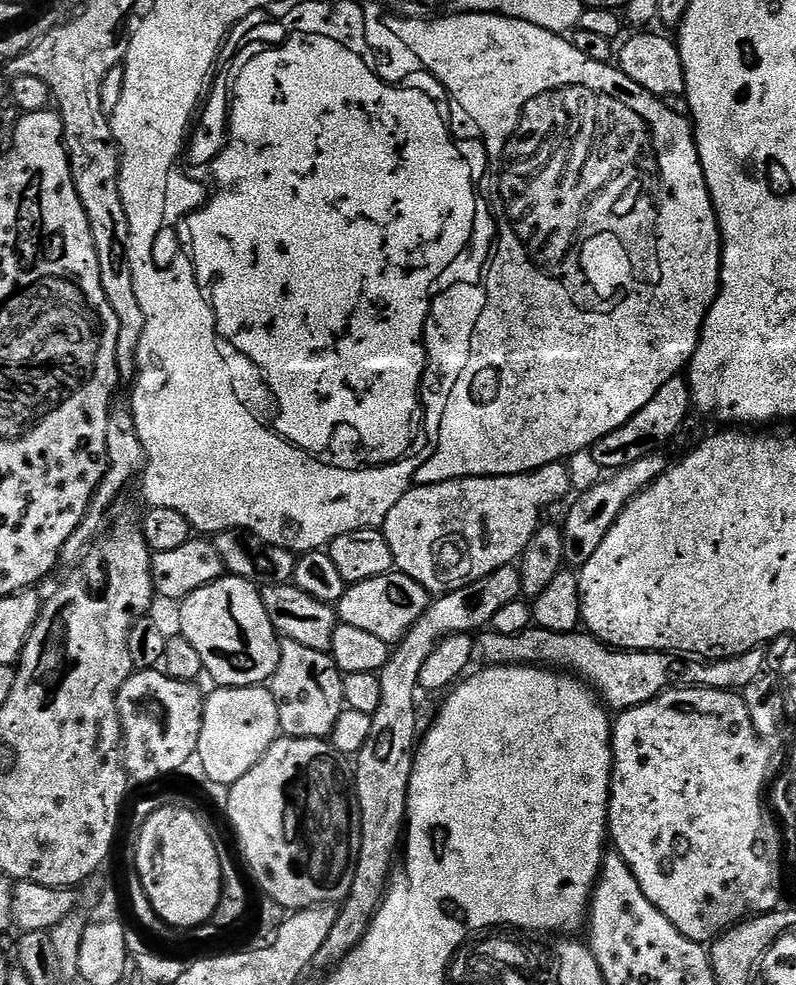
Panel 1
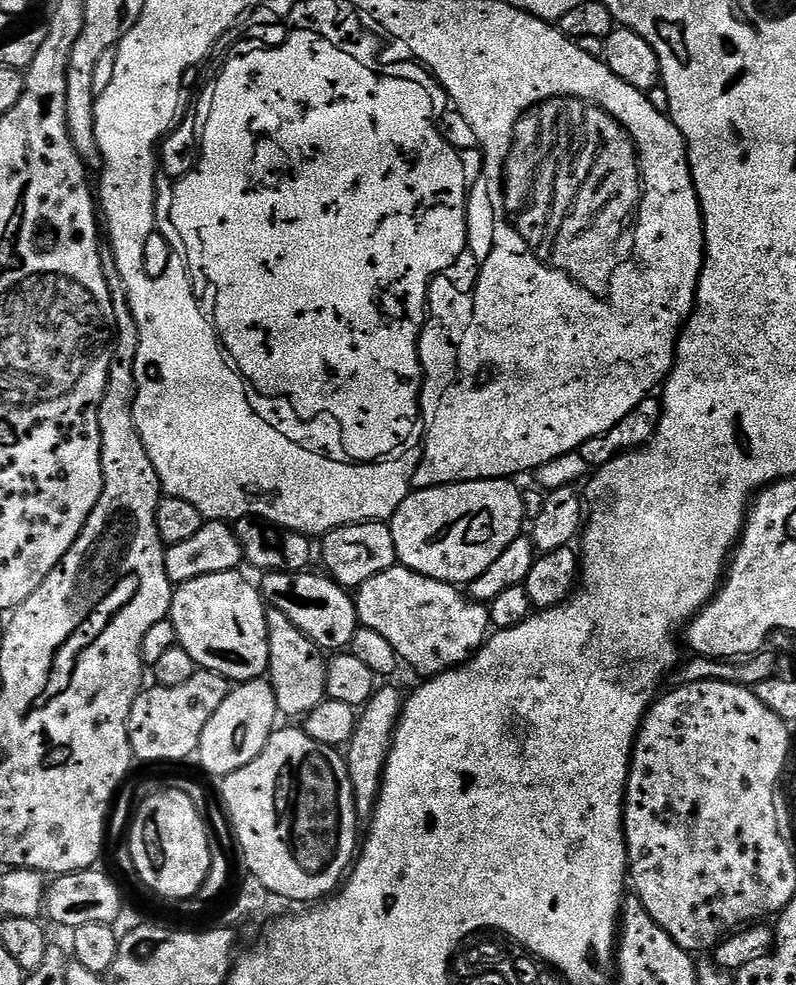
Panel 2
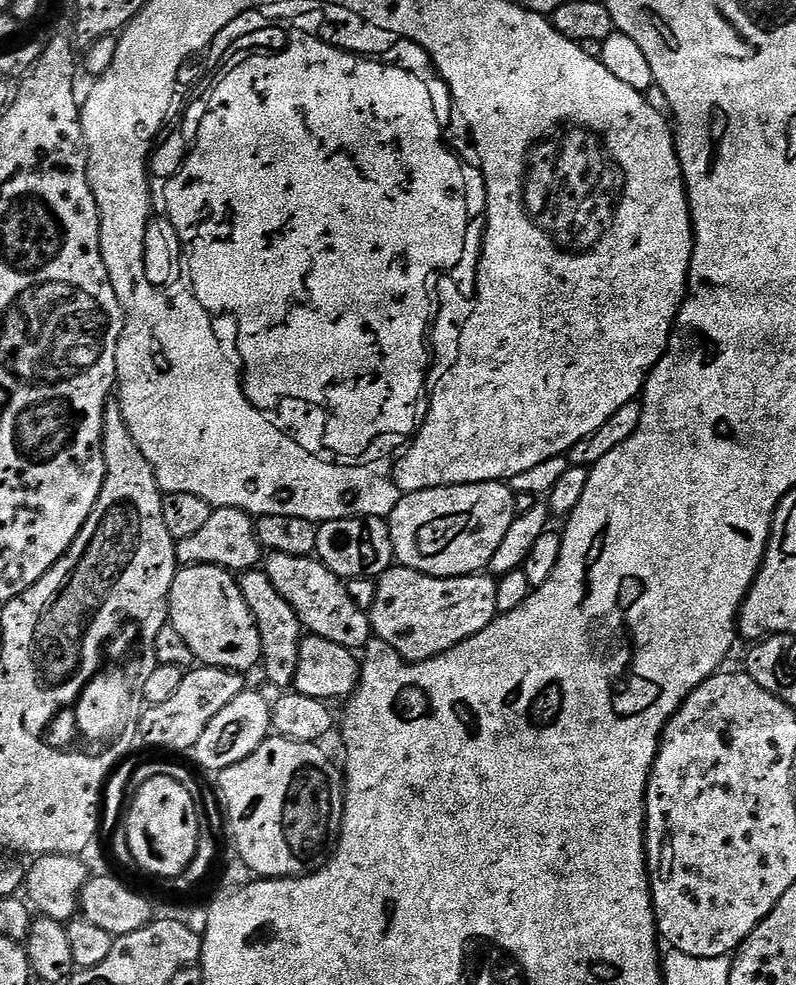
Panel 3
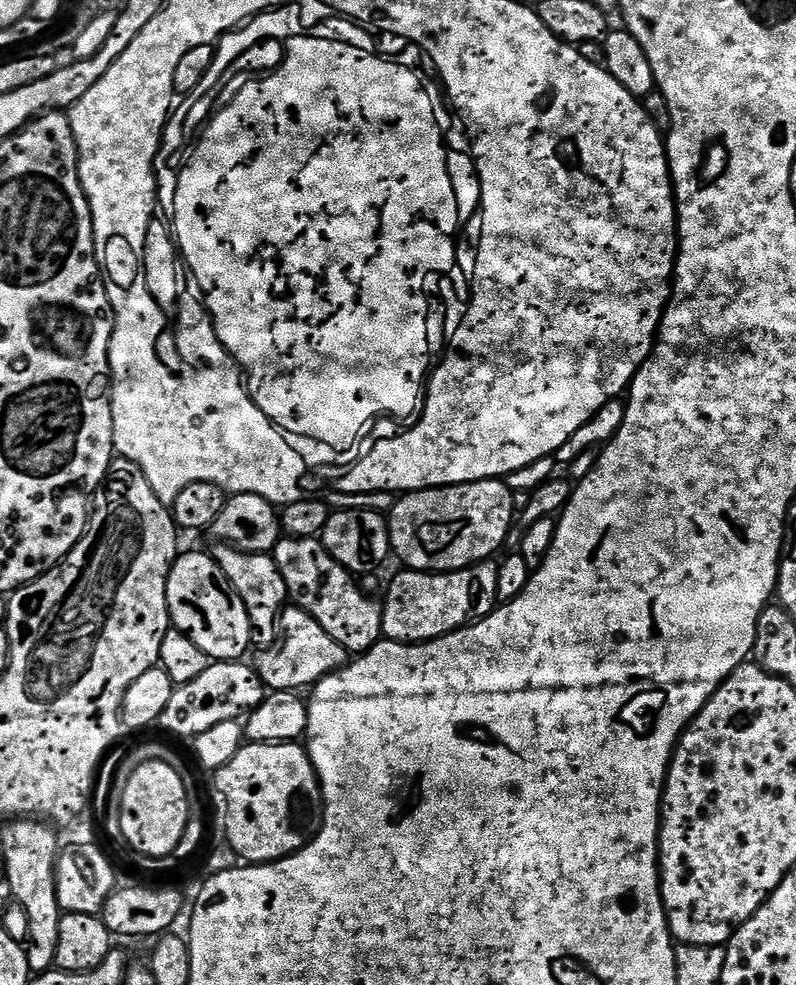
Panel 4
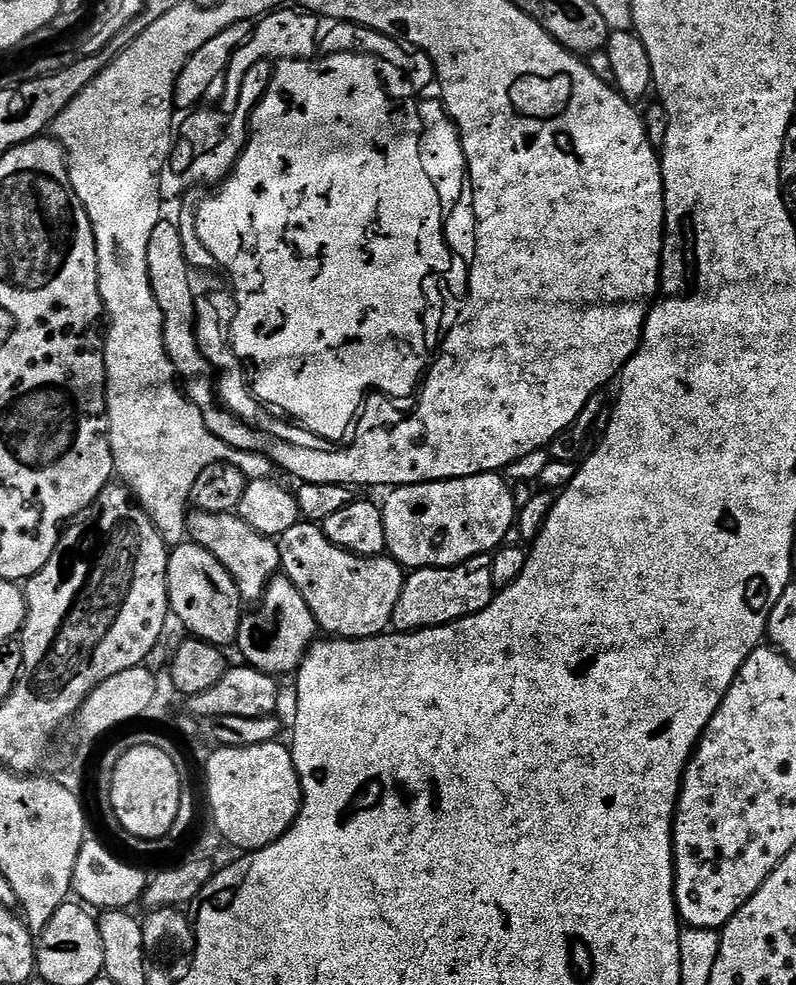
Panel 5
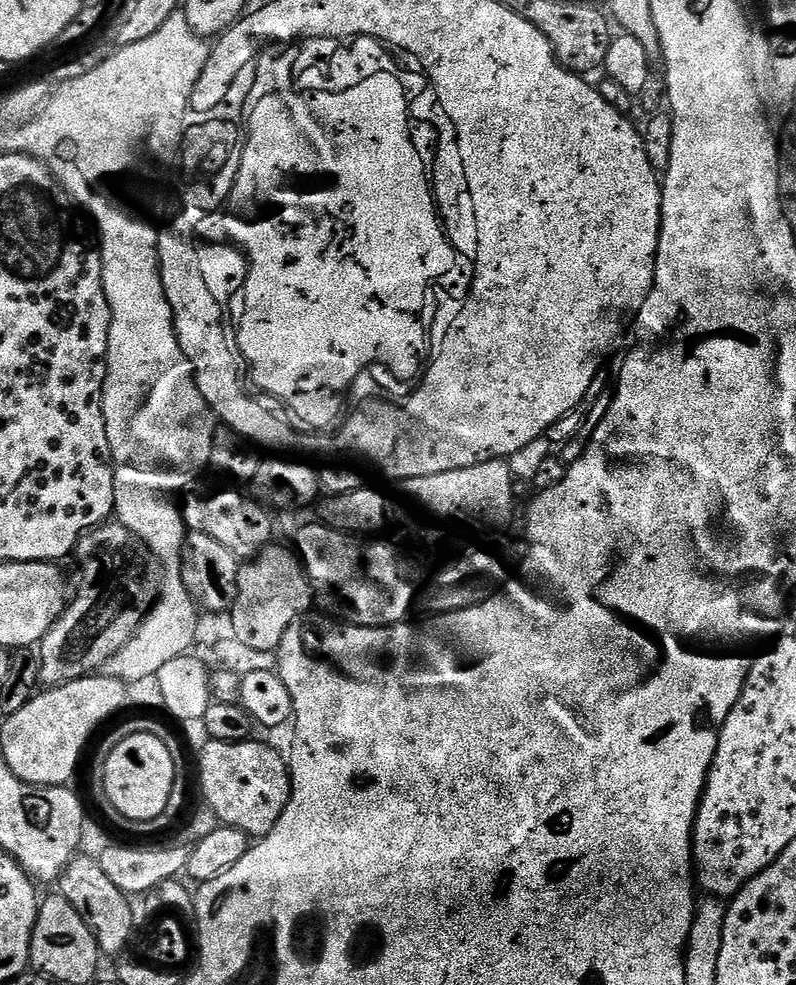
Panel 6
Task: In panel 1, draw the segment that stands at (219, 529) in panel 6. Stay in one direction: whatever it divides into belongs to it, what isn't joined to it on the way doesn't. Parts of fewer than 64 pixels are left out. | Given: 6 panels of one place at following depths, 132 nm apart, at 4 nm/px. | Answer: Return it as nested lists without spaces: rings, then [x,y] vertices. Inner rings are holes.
[[[281,639],[278,670],[274,670],[270,691],[278,706],[278,722],[283,735],[294,738],[323,740],[331,737],[334,722],[346,705],[344,703],[344,676],[327,652],[310,650],[293,640]]]

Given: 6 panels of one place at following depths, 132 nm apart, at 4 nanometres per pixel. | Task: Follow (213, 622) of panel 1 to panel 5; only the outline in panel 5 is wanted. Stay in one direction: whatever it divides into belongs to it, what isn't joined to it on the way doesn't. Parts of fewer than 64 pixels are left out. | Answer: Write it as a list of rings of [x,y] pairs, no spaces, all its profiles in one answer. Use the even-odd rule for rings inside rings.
[[[191,542],[177,543],[168,557],[168,602],[170,610],[178,614],[187,631],[195,639],[209,640],[217,646],[228,646],[235,641],[240,629],[242,601],[236,581],[202,546]]]

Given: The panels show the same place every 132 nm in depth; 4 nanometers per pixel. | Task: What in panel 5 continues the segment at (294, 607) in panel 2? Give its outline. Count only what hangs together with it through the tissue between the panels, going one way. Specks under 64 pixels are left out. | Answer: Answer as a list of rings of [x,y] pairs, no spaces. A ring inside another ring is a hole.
[[[301,522],[290,526],[286,534],[278,538],[280,545],[280,566],[283,575],[306,598],[306,606],[314,614],[317,625],[324,628],[329,637],[343,638],[346,640],[364,640],[367,636],[378,636],[389,631],[394,606],[398,606],[398,598],[404,589],[406,579],[405,569],[391,555],[381,554],[378,556],[356,556],[339,548],[330,538],[326,538],[323,527],[316,522]]]

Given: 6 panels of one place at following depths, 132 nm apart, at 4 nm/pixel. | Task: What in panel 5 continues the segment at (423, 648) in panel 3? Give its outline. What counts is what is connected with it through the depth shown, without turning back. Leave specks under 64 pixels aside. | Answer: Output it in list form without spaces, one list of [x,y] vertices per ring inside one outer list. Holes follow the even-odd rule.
[[[491,555],[475,556],[466,562],[455,564],[453,568],[418,568],[405,579],[398,606],[394,606],[391,627],[396,632],[419,632],[422,628],[436,628],[439,624],[449,624],[478,614],[486,606],[490,606],[493,595]]]

